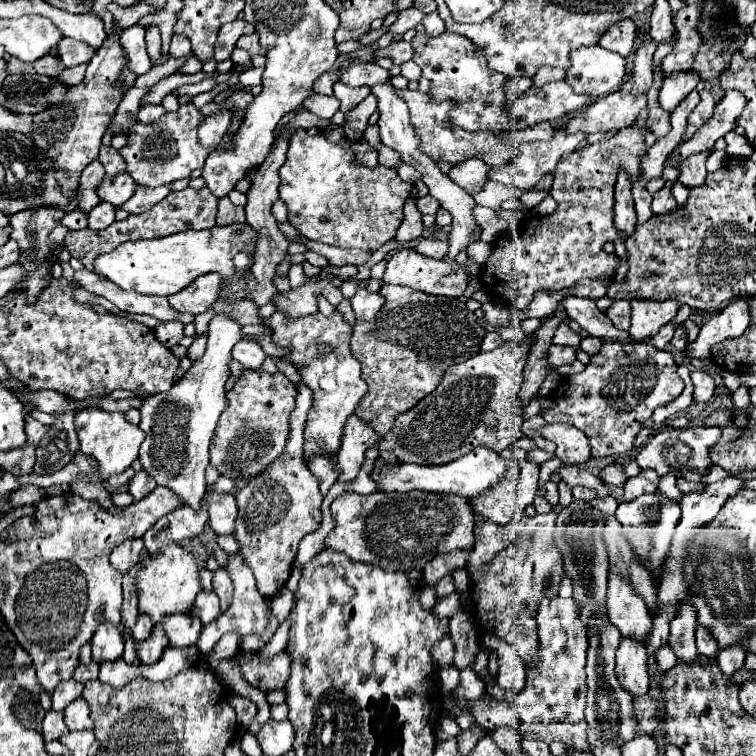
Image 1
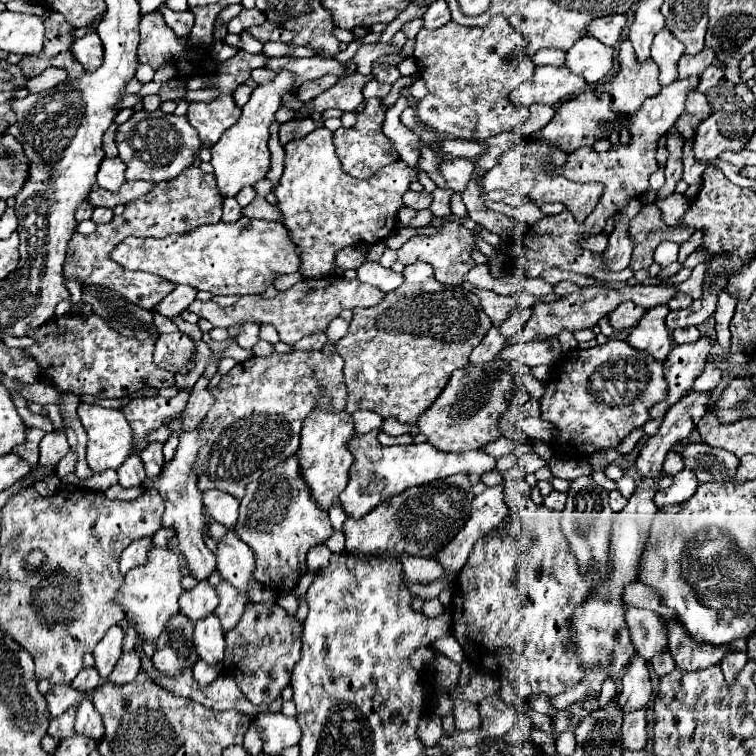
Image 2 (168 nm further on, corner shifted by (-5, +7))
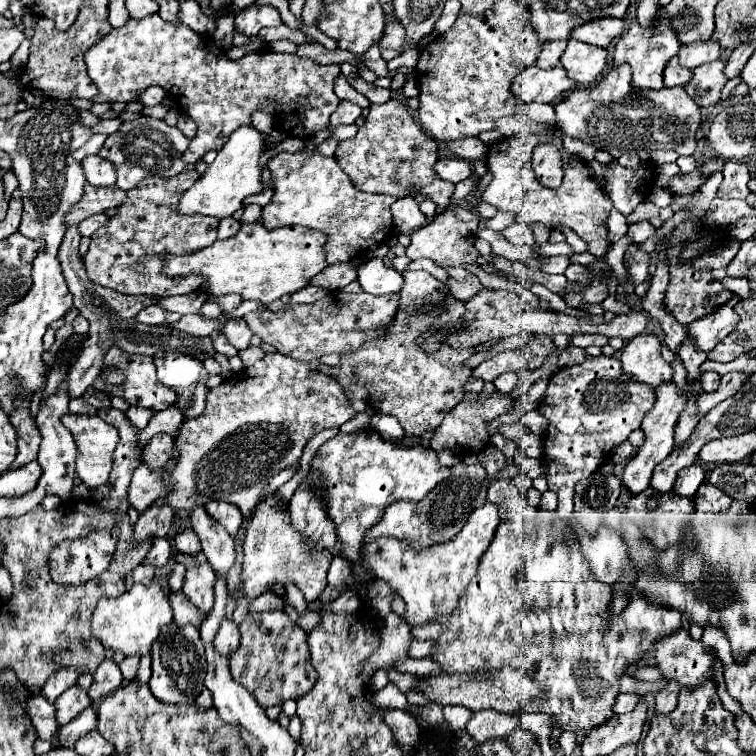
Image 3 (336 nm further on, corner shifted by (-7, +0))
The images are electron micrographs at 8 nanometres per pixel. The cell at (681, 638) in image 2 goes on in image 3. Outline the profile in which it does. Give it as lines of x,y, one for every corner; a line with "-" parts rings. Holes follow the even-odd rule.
669,682
665,686
665,690
657,692
655,694
655,702
657,702
657,712
671,712
675,708
675,700
677,700
677,694
679,694
679,684
677,682

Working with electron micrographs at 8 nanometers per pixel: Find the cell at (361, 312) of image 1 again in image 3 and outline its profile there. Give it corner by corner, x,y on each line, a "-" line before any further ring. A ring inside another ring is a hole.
381,258
365,262
363,266
359,266
357,274
361,288
369,294
397,294
405,284
403,276
397,270
385,266

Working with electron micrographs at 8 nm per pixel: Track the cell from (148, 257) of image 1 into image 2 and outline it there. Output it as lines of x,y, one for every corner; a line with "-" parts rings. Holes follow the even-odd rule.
241,217
235,223
197,227
185,235
165,239
129,237
113,251
113,261
125,269
149,271
171,283
191,285
213,295
261,295
277,275
299,271
299,255
289,231
279,221

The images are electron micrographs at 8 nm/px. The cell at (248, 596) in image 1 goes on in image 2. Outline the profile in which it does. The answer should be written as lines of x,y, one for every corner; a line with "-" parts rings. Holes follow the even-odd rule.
235,531
225,533
217,541
217,569
225,581
229,581
241,595
245,595
245,587
253,579
253,551
247,543
243,543

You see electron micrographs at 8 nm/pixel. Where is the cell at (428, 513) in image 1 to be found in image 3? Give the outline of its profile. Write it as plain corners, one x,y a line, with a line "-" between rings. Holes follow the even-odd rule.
459,462
451,468
451,478
447,478
447,482
441,482
439,486
435,486
423,500
419,500
419,502
401,500
401,502
391,504
385,510
381,522
375,524
365,534
365,544
373,542
381,536
393,536
401,542
409,542
409,546
415,546
417,550
429,548
431,544
447,542
447,540
455,538
457,532
461,532
463,524
473,514
473,510
485,504
487,488
489,488
489,480
487,480
487,474
481,464
467,466
467,464

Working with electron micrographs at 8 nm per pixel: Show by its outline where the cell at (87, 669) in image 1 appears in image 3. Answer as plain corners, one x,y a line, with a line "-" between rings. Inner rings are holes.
73,684
71,688
67,688
57,700
55,700
55,706
57,706
57,720
59,724
67,724
69,720
73,720
79,712
83,712
87,706
91,706
91,698
87,696
87,690

